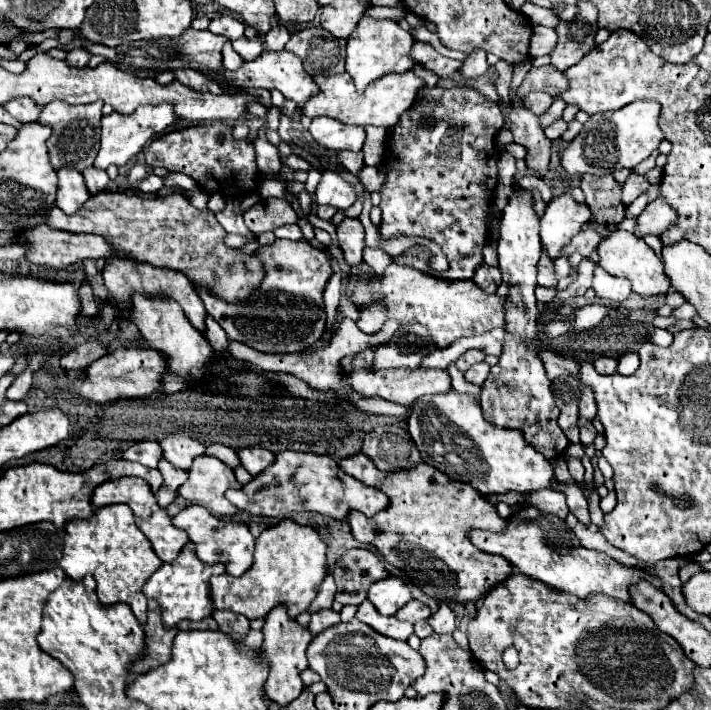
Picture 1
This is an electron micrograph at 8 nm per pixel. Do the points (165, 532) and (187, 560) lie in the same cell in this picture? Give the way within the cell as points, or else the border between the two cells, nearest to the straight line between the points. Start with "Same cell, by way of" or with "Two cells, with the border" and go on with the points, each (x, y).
Two cells, with the border (163, 563), (172, 563), (178, 557), (178, 554), (182, 551), (182, 548), (189, 541)

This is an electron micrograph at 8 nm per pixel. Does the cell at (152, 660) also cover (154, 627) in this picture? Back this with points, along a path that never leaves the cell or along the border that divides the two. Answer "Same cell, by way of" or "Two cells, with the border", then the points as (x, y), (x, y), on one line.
Same cell, by way of (151, 643)

